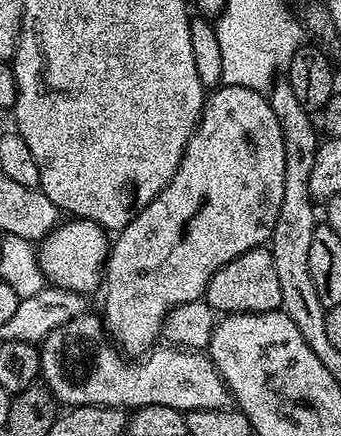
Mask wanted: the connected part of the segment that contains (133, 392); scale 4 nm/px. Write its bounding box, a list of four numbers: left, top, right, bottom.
[39,312,232,412]

